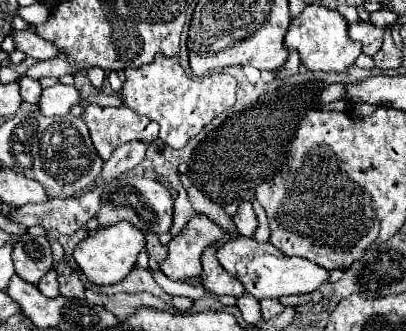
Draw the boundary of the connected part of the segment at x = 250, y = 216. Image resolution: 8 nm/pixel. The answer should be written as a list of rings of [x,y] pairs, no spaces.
[[[250,201],[242,203],[240,209],[238,209],[238,213],[232,219],[234,219],[238,235],[244,235],[244,237],[252,237],[254,235],[256,227],[258,227],[258,219],[254,215],[254,209],[252,209]]]

